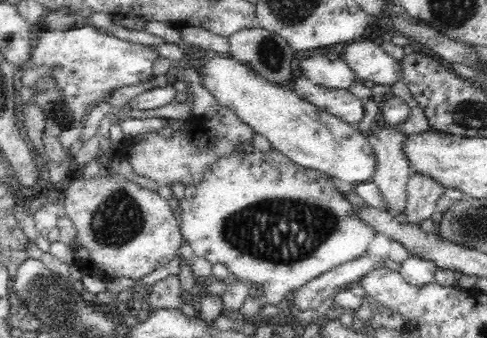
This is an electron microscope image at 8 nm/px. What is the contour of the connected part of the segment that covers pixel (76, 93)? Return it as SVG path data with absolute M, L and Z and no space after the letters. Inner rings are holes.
M82 23L66 31L50 31L39 28L34 34L36 46L33 51L32 63L34 67L41 65L57 66L51 74L57 80L57 84L54 87L63 90L60 107L61 110L63 107L69 107L73 113L74 121L81 120L84 116L86 113L85 106L88 102L97 101L100 103L106 101L110 93L116 89L124 85L137 84L139 78L150 78L152 76L152 65L160 57L156 50L156 45L150 45L149 43L146 45L139 41L112 37L87 23Z

